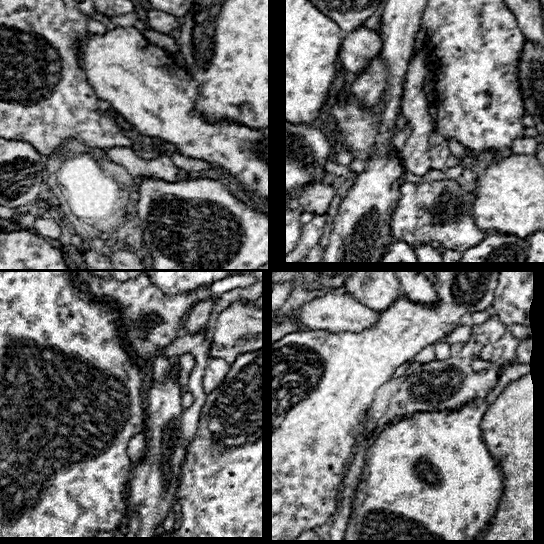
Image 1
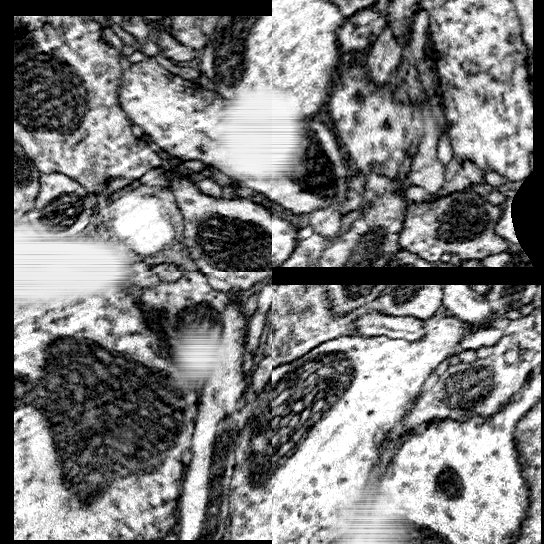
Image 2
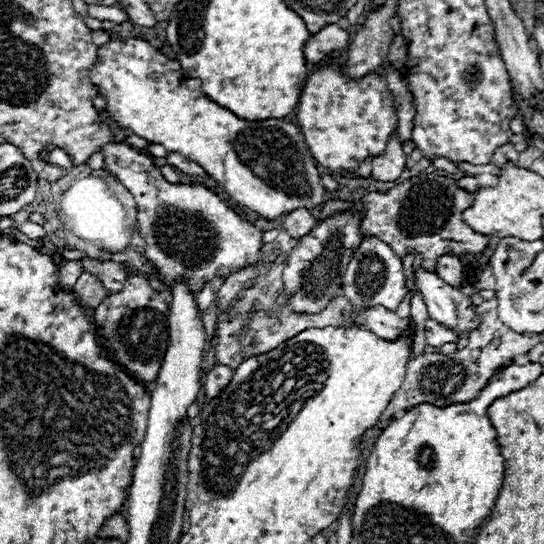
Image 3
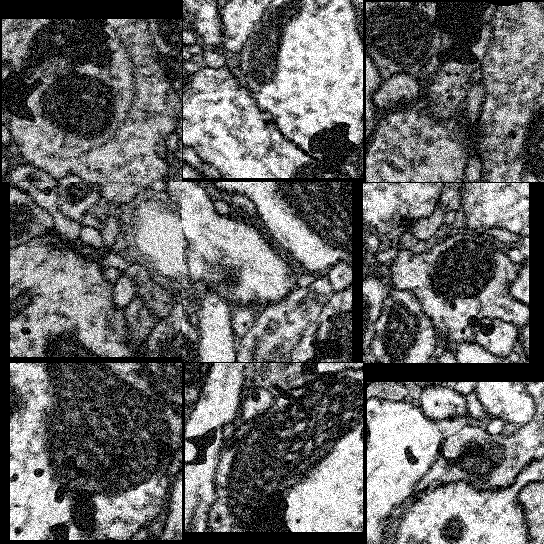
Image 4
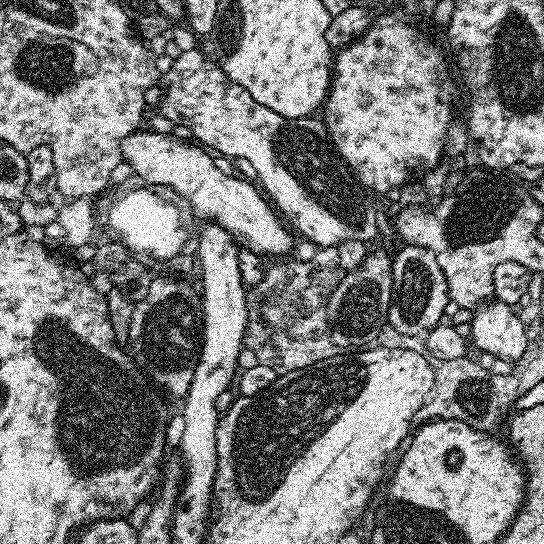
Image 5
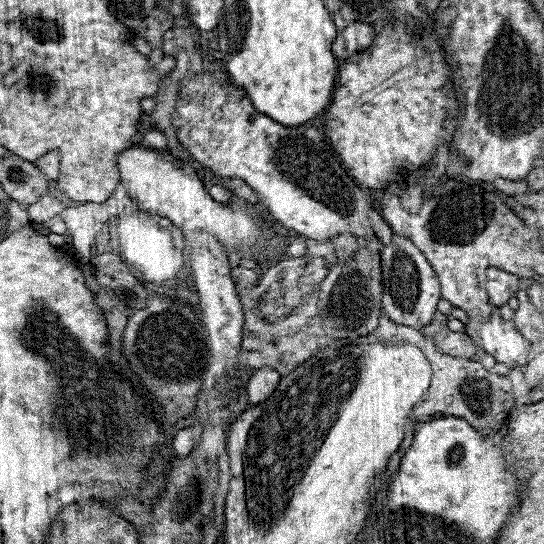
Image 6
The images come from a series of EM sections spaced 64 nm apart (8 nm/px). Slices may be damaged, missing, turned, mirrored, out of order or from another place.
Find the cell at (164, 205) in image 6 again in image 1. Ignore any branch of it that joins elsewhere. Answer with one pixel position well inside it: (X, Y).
(200, 237)

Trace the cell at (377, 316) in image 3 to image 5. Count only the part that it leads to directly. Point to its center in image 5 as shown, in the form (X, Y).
(444, 344)

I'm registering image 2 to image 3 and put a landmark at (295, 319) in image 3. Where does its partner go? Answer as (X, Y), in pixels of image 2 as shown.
(324, 330)

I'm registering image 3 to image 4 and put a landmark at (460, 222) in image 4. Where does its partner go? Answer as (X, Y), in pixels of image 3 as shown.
(419, 162)

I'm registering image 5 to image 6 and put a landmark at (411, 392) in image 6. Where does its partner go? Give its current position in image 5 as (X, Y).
(411, 397)

